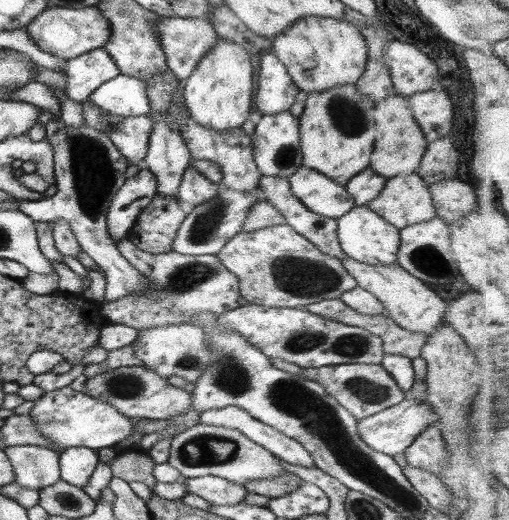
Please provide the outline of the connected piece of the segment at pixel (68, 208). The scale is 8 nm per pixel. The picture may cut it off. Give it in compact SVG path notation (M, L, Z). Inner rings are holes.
M85 124L81 127L64 126L47 141L53 149L58 190L53 196L44 197L40 201L17 200L18 209L36 222L64 219L69 224L81 249L105 274L107 283L104 302L112 302L135 292L144 292L145 288L152 288L152 283L121 255L106 226L111 200L128 178L128 161L113 146L107 134Z

